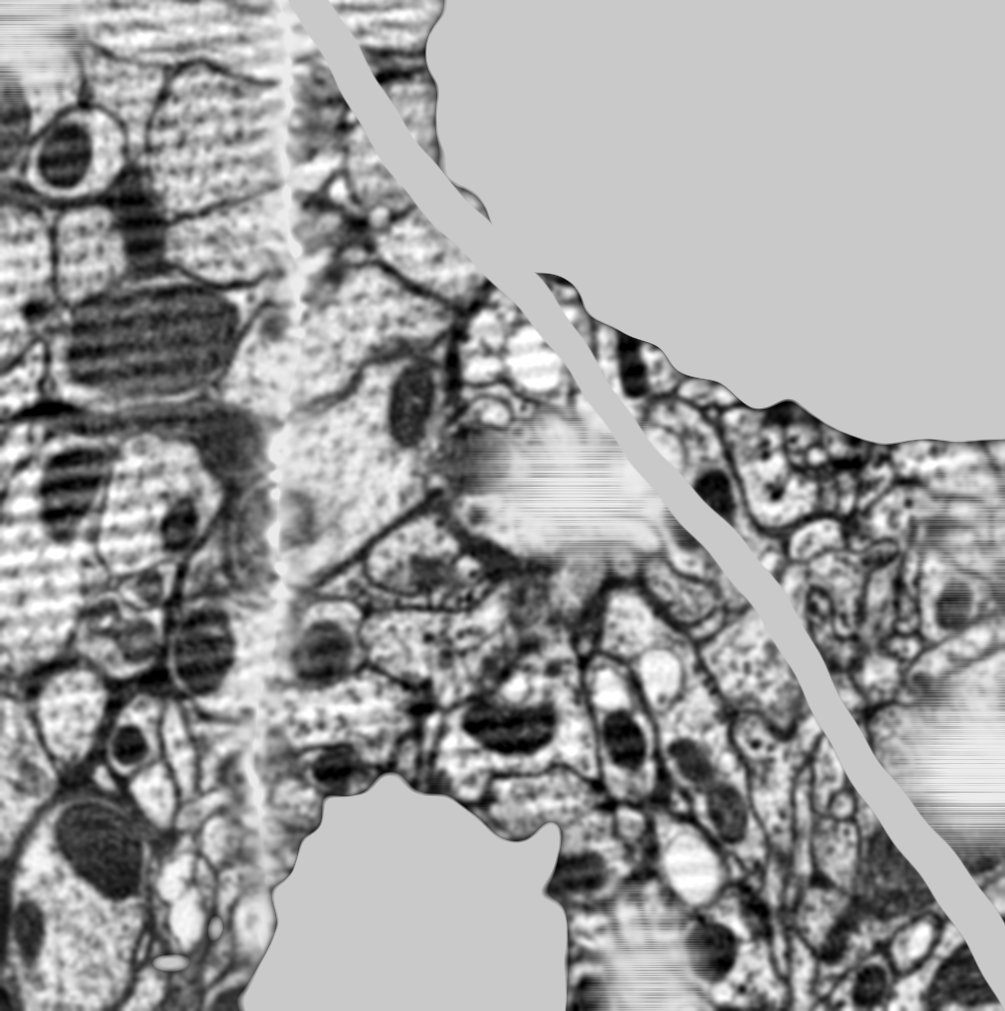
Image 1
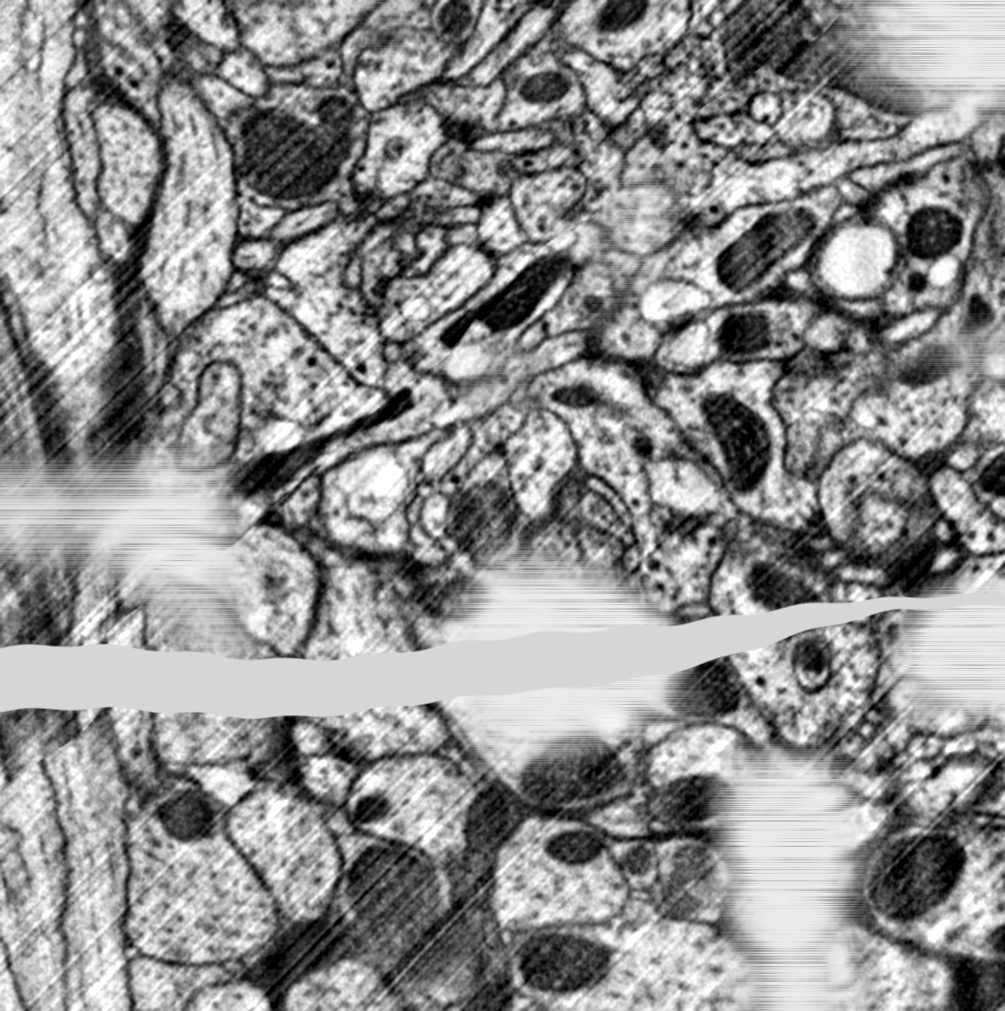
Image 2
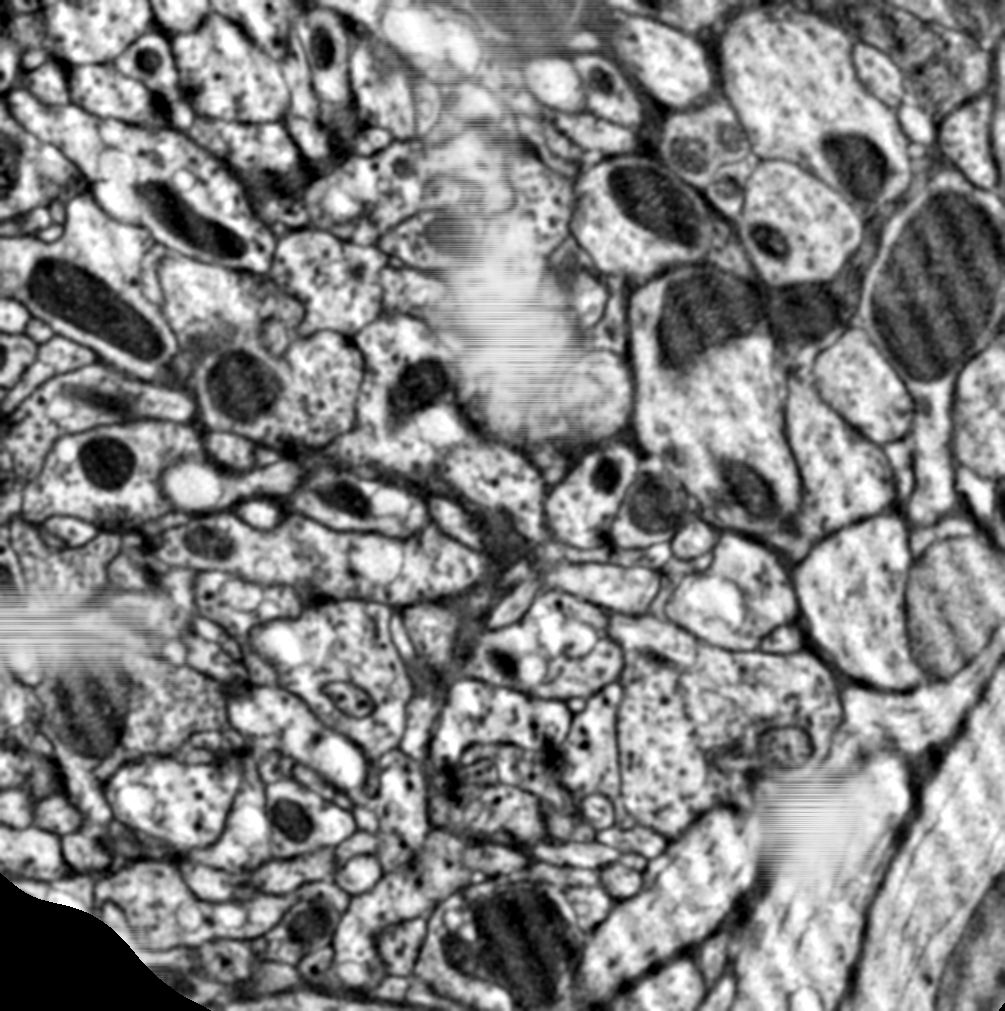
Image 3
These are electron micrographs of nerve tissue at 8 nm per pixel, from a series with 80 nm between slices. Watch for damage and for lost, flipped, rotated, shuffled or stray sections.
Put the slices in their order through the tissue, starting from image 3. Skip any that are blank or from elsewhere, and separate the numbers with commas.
3, 1, 2

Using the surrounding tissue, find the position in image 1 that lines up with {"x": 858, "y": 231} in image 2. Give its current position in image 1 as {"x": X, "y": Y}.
{"x": 718, "y": 873}

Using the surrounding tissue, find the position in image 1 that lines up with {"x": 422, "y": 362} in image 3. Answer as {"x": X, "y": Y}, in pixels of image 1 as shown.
{"x": 466, "y": 734}

